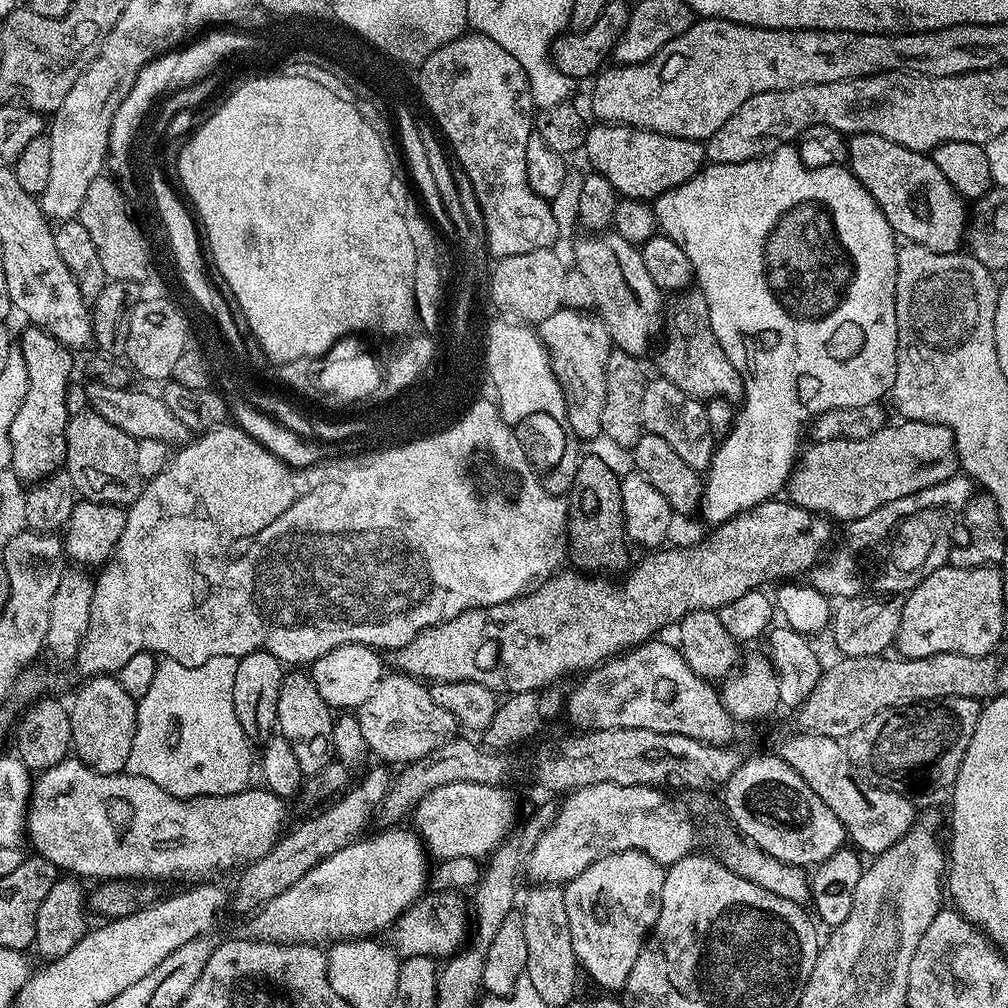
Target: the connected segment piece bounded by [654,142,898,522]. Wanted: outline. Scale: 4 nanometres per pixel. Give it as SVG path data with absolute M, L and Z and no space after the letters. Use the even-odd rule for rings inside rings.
M788 142L773 147L767 154L758 156L755 160L747 160L746 162L738 162L737 164L709 163L707 166L701 168L694 178L690 178L682 186L678 186L674 190L670 190L666 194L659 196L654 201L654 207L659 231L663 235L670 237L674 242L678 242L678 246L682 246L683 252L686 253L686 258L690 258L690 266L694 273L695 283L698 285L698 291L706 298L706 306L710 310L710 326L714 330L714 338L718 338L722 350L726 350L726 358L732 363L734 370L738 370L738 374L744 383L744 399L742 401L742 407L744 409L742 407L739 409L738 415L732 425L732 431L719 441L716 451L712 454L712 467L707 469L706 483L702 488L702 499L699 506L699 511L701 513L704 512L706 519L712 520L711 522L723 522L731 516L737 516L737 514L744 512L748 508L753 508L756 504L761 504L767 500L779 497L785 491L788 478L792 474L794 461L798 456L796 447L800 444L800 431L803 430L804 423L806 423L806 428L809 421L813 418L820 417L823 412L829 412L835 408L868 406L883 401L883 396L885 399L891 393L892 387L894 386L894 378L896 377L896 343L898 342L898 322L896 321L896 254L898 251L898 237L892 231L890 222L886 222L886 214L882 214L882 210L878 206L876 199L868 193L866 186L862 186L862 182L858 182L858 178L852 173L851 168L844 164L831 164L830 166L809 166L804 164L801 162L798 153L796 153L795 147Z

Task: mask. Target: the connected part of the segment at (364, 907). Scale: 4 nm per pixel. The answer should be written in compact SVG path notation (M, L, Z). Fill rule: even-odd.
M404 826L377 831L377 836L372 836L369 840L361 838L311 868L305 876L298 878L298 882L294 882L294 886L259 909L255 917L256 924L260 927L259 935L285 944L316 944L324 942L320 940L340 942L345 938L368 938L380 934L376 932L382 931L387 924L388 927L395 925L396 920L424 896L429 883L430 865L428 866L426 844L415 831L412 832L407 832Z

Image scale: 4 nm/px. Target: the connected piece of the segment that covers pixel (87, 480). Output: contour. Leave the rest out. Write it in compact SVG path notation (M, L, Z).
M87 410L69 416L64 437L66 454L63 467L83 499L130 506L139 498L142 478L138 474L138 441L133 436L118 430L114 422L106 422L106 418L102 418L102 414L95 410Z

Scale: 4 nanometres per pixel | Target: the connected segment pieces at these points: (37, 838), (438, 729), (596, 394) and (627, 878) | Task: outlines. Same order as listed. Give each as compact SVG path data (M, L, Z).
M69 758L58 762L58 766L53 768L47 768L45 772L39 773L35 777L34 783L32 785L32 794L30 797L30 803L26 813L26 836L29 836L32 839L32 844L34 847L35 855L46 858L52 863L55 868L57 868L61 873L64 874L75 874L77 877L85 878L84 876L93 876L96 879L96 882L122 882L125 880L132 880L134 876L200 876L196 878L204 878L207 872L212 872L217 868L218 871L224 872L227 868L232 868L235 864L240 864L239 866L247 866L252 863L254 860L261 860L271 848L277 842L278 837L281 835L282 827L280 828L280 804L282 804L281 797L275 796L274 793L269 792L267 788L263 786L249 786L244 789L244 791L239 792L238 794L226 794L225 796L189 796L187 798L183 796L175 796L170 794L166 790L162 790L158 786L154 786L154 782L150 782L150 778L142 778L141 776L132 776L126 770L123 772L115 772L114 774L98 774L93 768L86 767L81 760L75 758Z
M404 673L381 676L374 694L362 702L358 715L369 753L388 766L400 766L428 756L451 741L458 730L454 716L434 702L431 689Z
M561 306L554 314L550 314L550 318L546 318L539 324L538 335L547 348L552 372L564 391L567 408L566 424L576 431L576 436L580 440L601 439L602 406L606 402L606 358L610 358L614 347L604 321L600 319L599 315Z
M639 851L614 852L609 856L594 861L584 872L578 874L573 880L563 885L564 901L566 902L566 916L570 918L570 938L574 942L574 954L576 955L579 967L588 971L588 976L597 984L600 990L623 989L630 978L630 970L634 970L634 962L638 962L638 954L644 949L644 942L648 939L652 927L656 924L656 919L662 906L662 882L664 881L665 869L654 858L648 857L646 853Z

